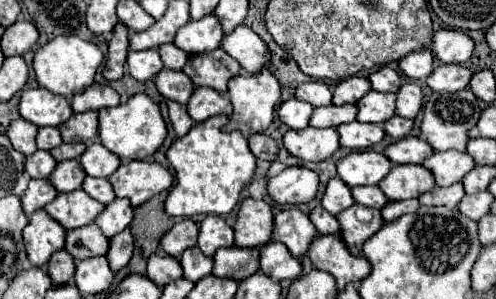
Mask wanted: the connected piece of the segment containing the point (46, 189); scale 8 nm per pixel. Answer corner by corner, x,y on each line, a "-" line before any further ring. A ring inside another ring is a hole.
32,179
22,195
22,207
26,215
32,215
36,209
46,207
50,201
54,201
54,197
58,195
58,191
52,187
52,183
48,179

